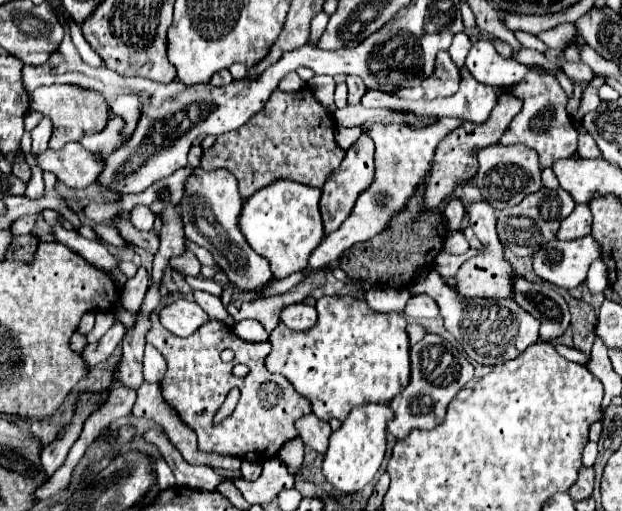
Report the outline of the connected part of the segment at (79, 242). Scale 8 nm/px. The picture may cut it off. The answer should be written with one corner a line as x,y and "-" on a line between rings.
44,211
44,219
52,225
53,234
58,243
62,243
66,247
70,247
72,251
80,253
86,261
90,261
94,267
98,267
102,271
110,273
110,269
118,269
118,259
108,251
106,245
84,239
76,231
66,231
58,225
58,217
60,215
56,211

